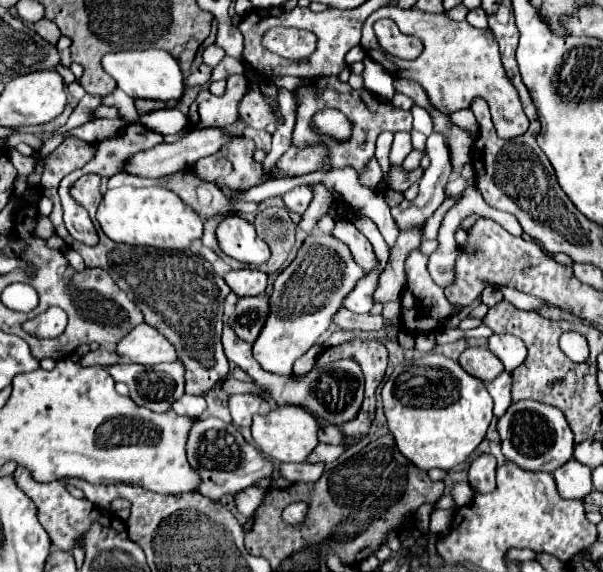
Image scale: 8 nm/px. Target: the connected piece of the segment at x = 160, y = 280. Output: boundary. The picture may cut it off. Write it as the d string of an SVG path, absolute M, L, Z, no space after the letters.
M64 138L62 144L46 156L46 166L40 182L42 194L46 194L54 202L54 210L50 214L56 234L64 238L68 248L76 250L88 268L104 268L110 272L114 282L134 298L140 306L146 324L154 326L166 340L176 348L176 358L184 364L184 384L188 394L204 394L216 382L222 382L228 374L228 360L222 348L220 332L224 326L224 300L230 294L228 284L220 278L212 264L206 262L200 254L192 250L158 250L158 248L140 248L128 244L116 244L108 236L100 234L100 242L96 246L86 246L76 242L62 220L62 204L58 198L60 180L72 172L72 168L82 168L86 162L94 158L94 144L88 144L78 138Z

